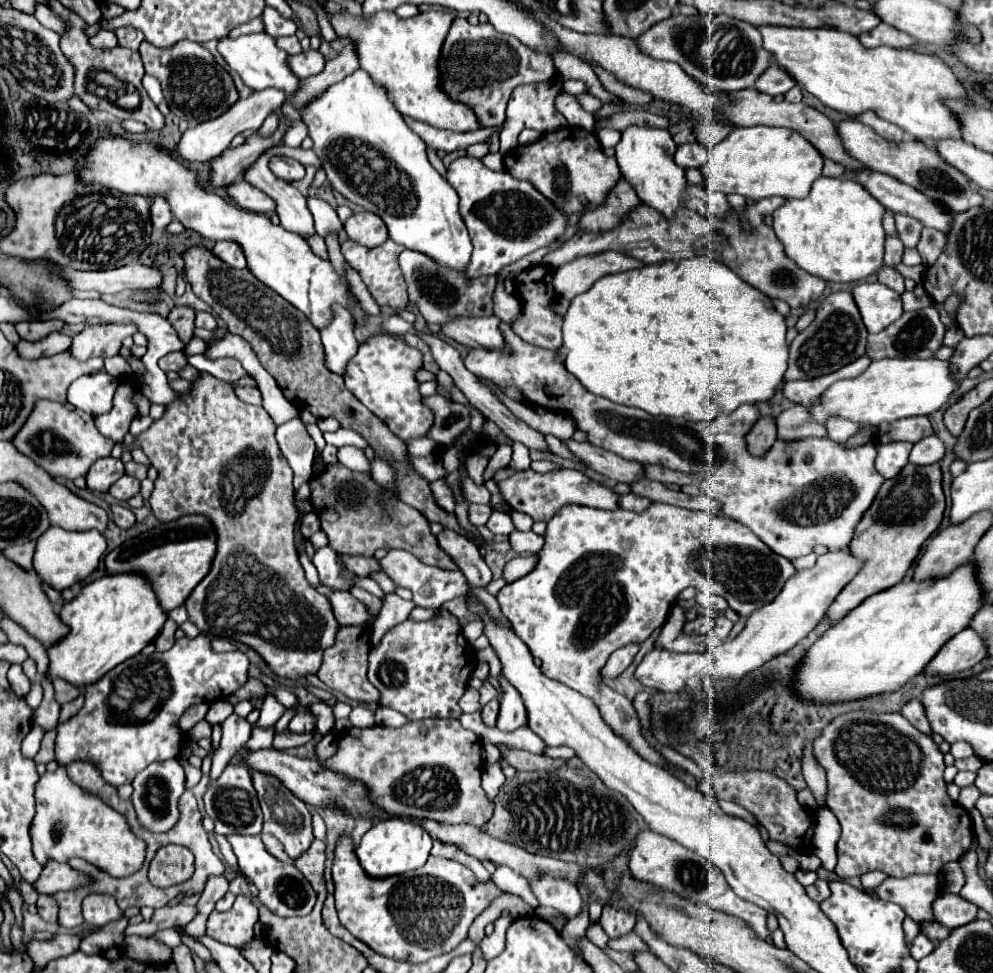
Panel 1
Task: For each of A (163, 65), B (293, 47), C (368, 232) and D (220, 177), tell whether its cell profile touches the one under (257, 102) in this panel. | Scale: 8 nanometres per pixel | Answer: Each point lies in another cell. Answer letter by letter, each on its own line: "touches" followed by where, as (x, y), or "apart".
A: touches (217, 116)
B: apart
C: apart
D: touches (221, 154)

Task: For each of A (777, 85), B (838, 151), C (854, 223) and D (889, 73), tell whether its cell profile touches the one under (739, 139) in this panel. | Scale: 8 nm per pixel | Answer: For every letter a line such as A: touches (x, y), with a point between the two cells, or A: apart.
A: apart
B: touches (785, 128)
C: touches (808, 193)
D: apart

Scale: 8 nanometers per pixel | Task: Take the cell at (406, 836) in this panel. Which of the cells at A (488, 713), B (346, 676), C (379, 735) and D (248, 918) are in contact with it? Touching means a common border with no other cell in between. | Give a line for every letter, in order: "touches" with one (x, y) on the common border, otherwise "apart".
A: apart
B: apart
C: touches (401, 816)
D: apart

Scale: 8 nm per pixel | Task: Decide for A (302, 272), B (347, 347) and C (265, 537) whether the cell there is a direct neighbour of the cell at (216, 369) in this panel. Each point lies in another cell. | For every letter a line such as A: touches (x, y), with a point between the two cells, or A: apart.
A: apart
B: apart
C: touches (216, 377)

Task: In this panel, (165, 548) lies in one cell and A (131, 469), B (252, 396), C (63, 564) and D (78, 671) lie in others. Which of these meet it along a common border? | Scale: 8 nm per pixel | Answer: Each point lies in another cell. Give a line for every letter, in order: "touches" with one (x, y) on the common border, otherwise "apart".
A: apart
B: apart
C: touches (102, 558)
D: touches (149, 585)

